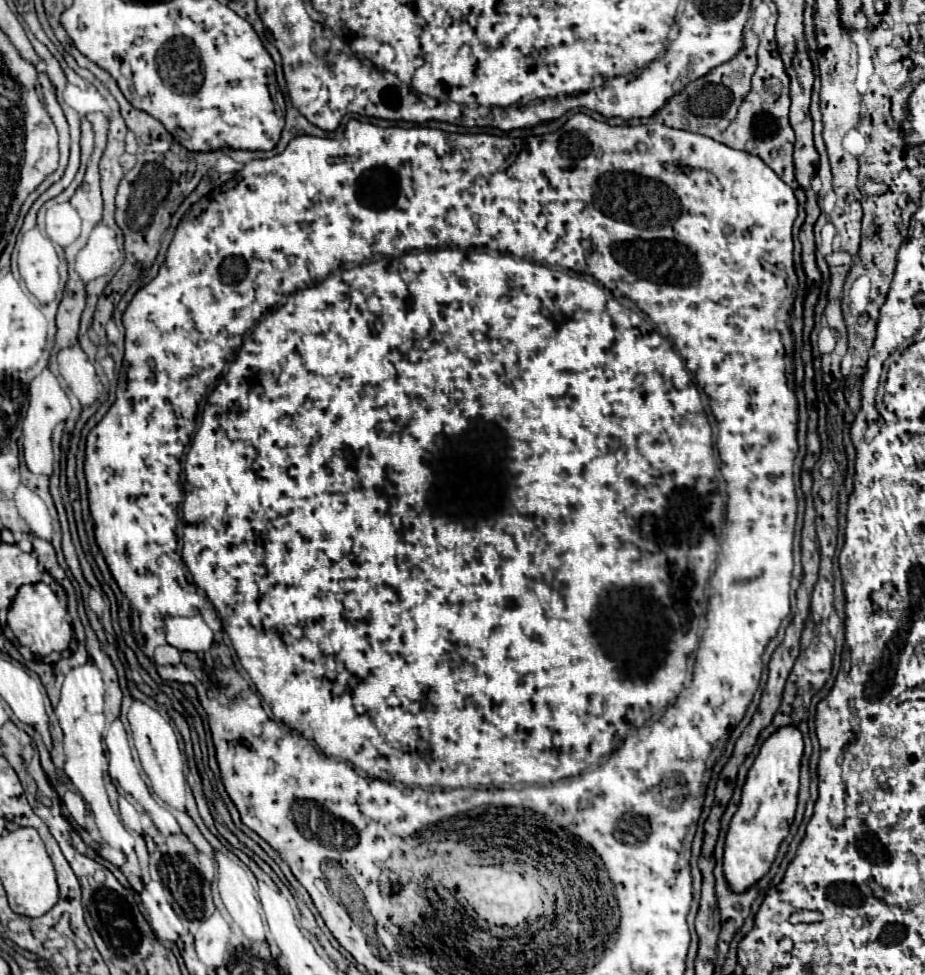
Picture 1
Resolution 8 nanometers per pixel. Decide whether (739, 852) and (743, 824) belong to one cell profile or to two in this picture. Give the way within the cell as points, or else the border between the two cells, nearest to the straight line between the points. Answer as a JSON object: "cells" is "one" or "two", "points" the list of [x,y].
{"cells":"one","points":[[743,839]]}

